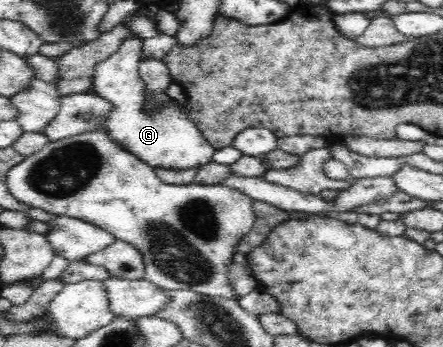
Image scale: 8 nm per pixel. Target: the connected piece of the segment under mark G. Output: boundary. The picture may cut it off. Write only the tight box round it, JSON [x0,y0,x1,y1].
[91,36,215,170]

